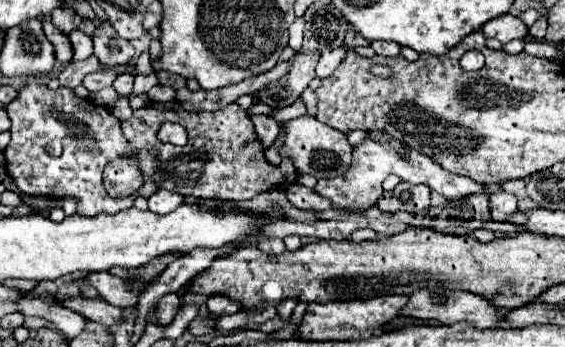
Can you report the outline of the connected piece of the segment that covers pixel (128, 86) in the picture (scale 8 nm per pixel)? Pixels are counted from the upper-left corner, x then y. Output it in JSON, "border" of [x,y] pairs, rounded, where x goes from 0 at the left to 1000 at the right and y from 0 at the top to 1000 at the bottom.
{"border":[[[211,213],[207,231],[200,236],[200,254],[207,259],[207,271],[228,277],[235,259],[235,213]]]}

